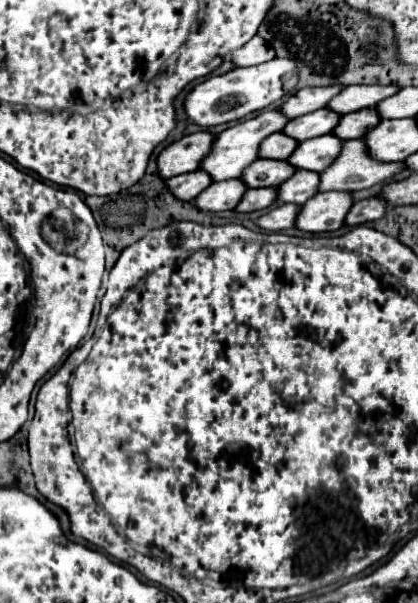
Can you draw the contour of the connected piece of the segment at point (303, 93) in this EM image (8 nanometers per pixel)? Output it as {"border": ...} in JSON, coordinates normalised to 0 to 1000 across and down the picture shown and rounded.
{"border":[[[782,141],[782,144],[730,144],[715,148],[711,154],[701,154],[677,174],[672,184],[701,197],[730,187],[749,187],[768,177],[778,177],[801,158],[811,158],[811,151],[821,151],[821,141]]]}

